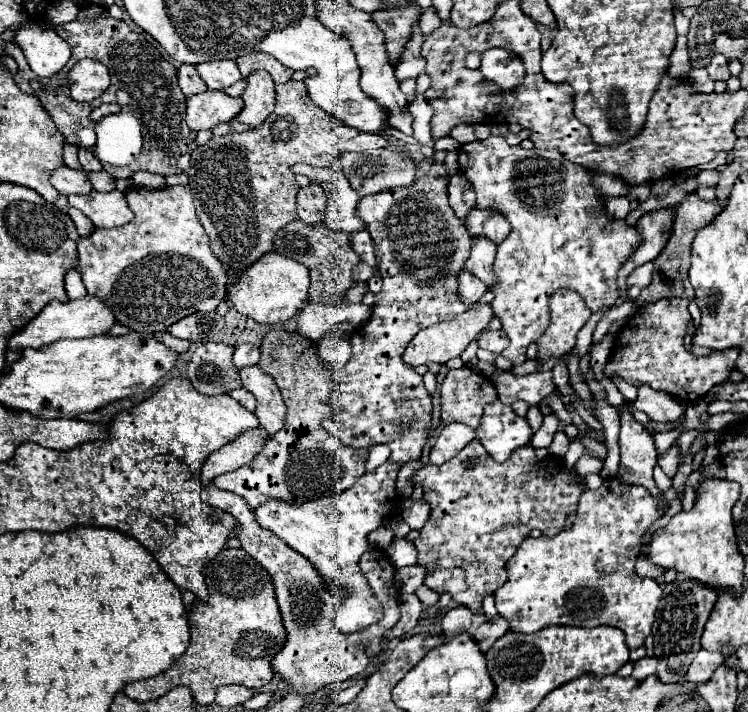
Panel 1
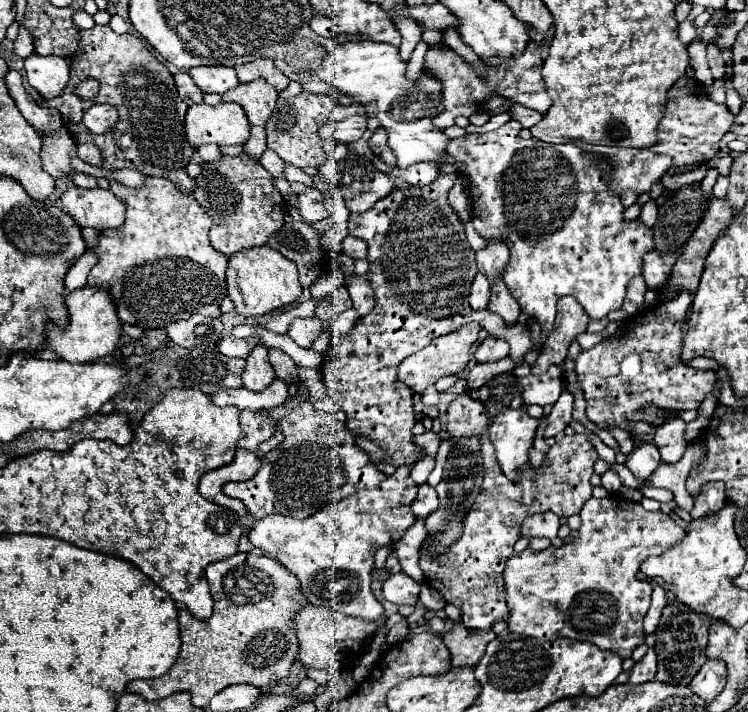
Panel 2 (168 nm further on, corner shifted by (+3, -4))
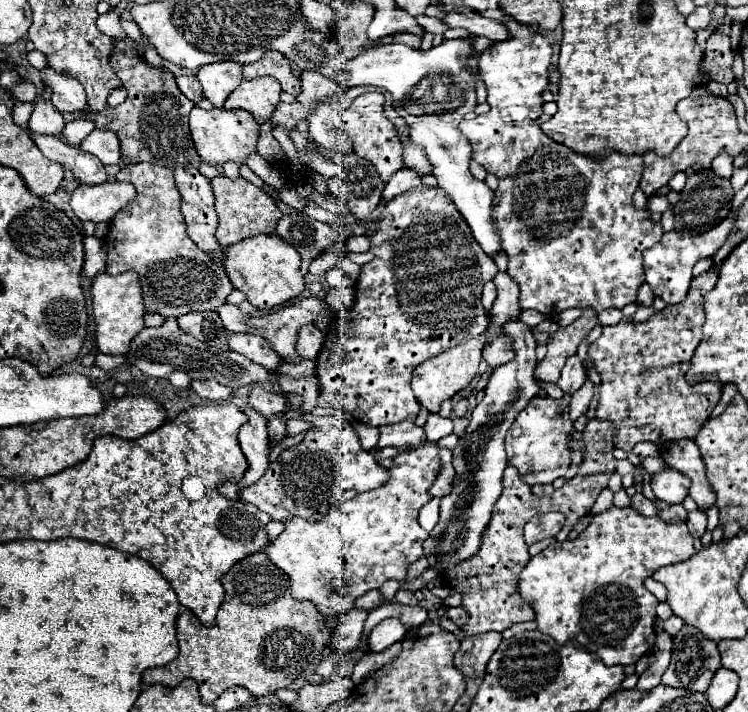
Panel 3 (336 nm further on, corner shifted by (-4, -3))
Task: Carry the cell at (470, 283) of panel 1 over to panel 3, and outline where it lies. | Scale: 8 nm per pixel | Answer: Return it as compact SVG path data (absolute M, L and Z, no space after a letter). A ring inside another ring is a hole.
M488 281L488 283L484 285L484 291L482 291L482 305L484 305L484 309L486 309L486 311L490 311L490 309L492 309L494 299L496 299L496 287L494 287L494 283L492 283L492 281Z

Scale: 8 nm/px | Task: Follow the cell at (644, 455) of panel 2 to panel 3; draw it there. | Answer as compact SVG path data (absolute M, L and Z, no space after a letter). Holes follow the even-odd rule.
M664 467L658 473L652 473L652 491L658 499L668 503L682 503L688 495L688 479L674 471L672 467Z

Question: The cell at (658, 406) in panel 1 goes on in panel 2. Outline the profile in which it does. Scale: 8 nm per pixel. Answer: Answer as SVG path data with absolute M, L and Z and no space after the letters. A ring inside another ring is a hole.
M671 418L663 426L655 428L653 444L659 448L665 464L675 464L683 458L687 450L685 442L685 422L681 418Z

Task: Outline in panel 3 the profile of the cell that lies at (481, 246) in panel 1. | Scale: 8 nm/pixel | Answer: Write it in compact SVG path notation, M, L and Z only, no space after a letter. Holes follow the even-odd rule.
M520 319L504 323L504 335L512 339L514 359L496 367L486 389L484 399L476 405L466 433L452 449L452 463L456 469L450 493L440 503L440 521L424 541L424 555L438 571L454 567L458 561L472 557L480 547L480 535L488 525L492 507L502 491L502 473L508 465L504 451L504 435L516 415L538 395L540 385L534 377L536 369L536 341L530 327Z

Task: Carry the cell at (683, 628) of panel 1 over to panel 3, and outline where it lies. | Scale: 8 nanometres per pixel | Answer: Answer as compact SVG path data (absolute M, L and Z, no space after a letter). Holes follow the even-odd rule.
M684 625L676 635L674 635L674 649L672 649L672 661L662 675L662 683L668 687L682 687L688 691L706 691L712 675L720 667L720 653L716 647L716 641L706 639L696 627Z

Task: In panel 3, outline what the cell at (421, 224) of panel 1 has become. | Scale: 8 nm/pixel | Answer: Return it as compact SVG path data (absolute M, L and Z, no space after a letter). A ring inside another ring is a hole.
M424 187L394 197L386 203L382 219L368 223L366 229L374 259L362 265L356 285L356 305L350 311L332 315L324 347L316 359L320 381L318 405L344 409L366 425L414 421L420 403L410 389L412 371L422 361L486 331L488 315L480 303L480 293L498 269L476 243L468 223L440 187Z

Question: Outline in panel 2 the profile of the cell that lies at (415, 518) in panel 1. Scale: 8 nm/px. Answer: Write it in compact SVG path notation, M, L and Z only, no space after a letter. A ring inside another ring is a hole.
M429 484L419 486L417 500L413 502L413 514L415 514L415 518L427 518L437 506L439 506L439 500L437 500L435 488L431 488Z

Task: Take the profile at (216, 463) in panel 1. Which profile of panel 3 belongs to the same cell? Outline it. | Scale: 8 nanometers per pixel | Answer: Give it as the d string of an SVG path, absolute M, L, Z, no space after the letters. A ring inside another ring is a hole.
M260 387L252 389L250 391L250 401L248 405L258 411L260 415L264 415L266 419L282 413L282 411L288 411L288 399L284 397L284 393L274 393L274 391L264 391Z

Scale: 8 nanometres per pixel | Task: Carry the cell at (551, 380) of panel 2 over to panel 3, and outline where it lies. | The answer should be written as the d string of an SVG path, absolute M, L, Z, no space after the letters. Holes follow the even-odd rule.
M574 355L566 361L560 379L556 381L556 387L560 387L566 395L572 395L582 383L586 381L586 371L582 367L582 361Z

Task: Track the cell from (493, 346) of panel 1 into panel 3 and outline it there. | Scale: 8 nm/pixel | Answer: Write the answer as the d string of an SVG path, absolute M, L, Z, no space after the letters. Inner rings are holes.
M504 335L492 339L484 347L484 359L490 367L498 367L500 363L506 363L508 359L512 359L512 349L510 349L508 339L504 339Z

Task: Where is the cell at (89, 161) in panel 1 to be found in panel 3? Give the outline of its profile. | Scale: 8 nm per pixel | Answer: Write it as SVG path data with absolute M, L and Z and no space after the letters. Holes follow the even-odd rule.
M94 129L80 145L78 149L92 153L100 159L102 165L120 165L120 143L116 139L116 133Z

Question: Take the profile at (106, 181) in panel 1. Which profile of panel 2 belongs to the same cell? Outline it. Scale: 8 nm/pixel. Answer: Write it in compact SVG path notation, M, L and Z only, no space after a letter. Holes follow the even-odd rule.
M73 172L73 176L69 176L73 180L75 186L81 186L81 188L97 188L97 180L89 174L83 174L83 172Z

